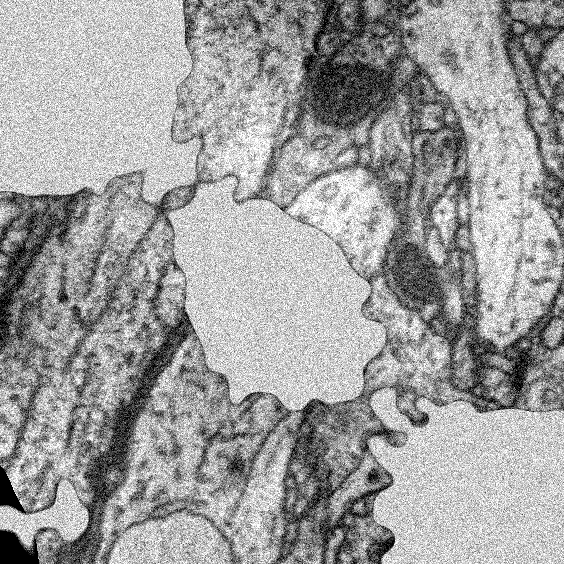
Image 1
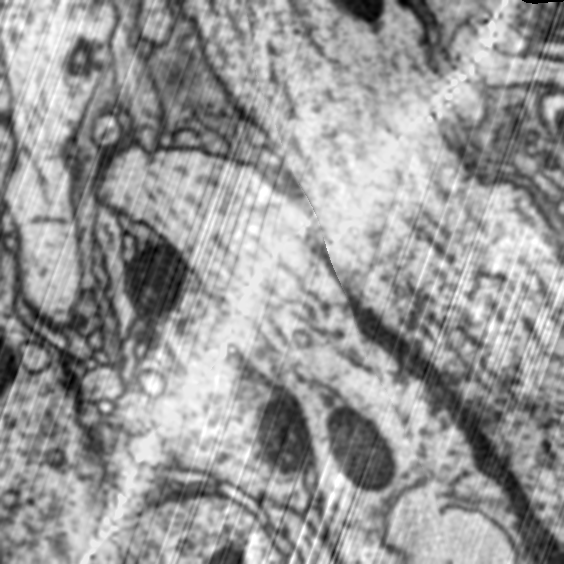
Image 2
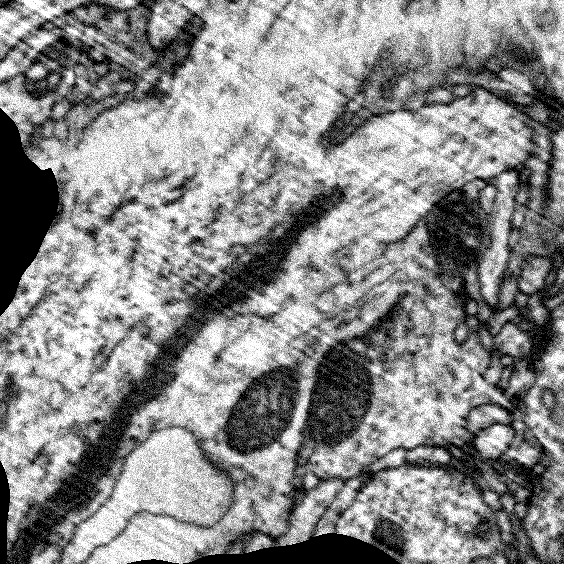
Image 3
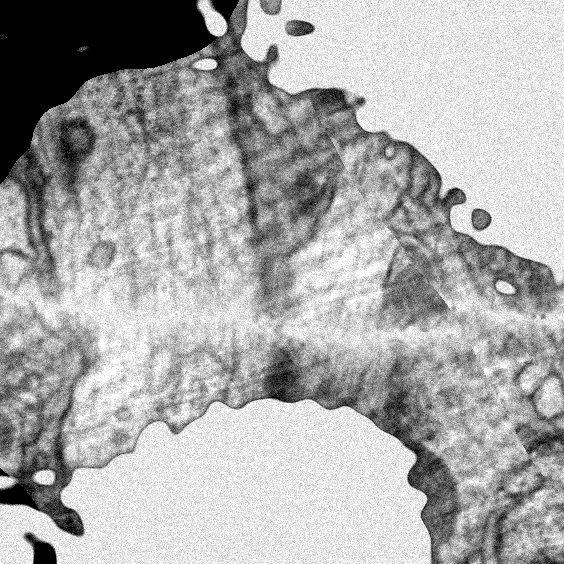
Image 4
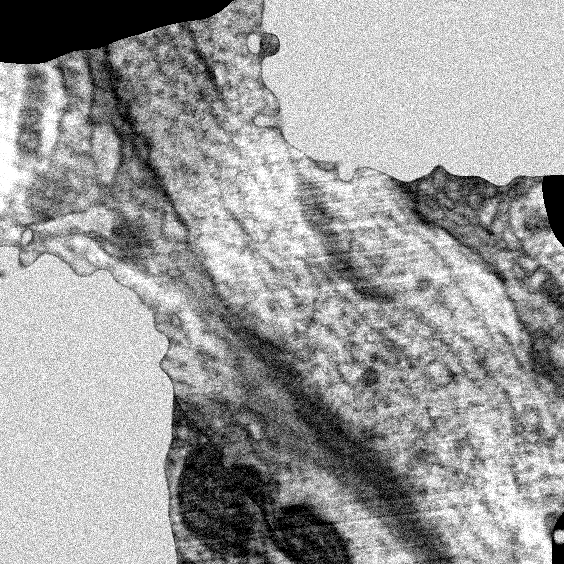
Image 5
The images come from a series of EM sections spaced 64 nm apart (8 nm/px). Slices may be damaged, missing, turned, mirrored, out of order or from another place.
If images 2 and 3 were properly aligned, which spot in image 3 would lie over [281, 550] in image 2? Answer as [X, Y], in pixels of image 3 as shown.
[340, 514]

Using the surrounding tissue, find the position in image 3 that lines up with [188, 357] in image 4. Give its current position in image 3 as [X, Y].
[252, 141]

